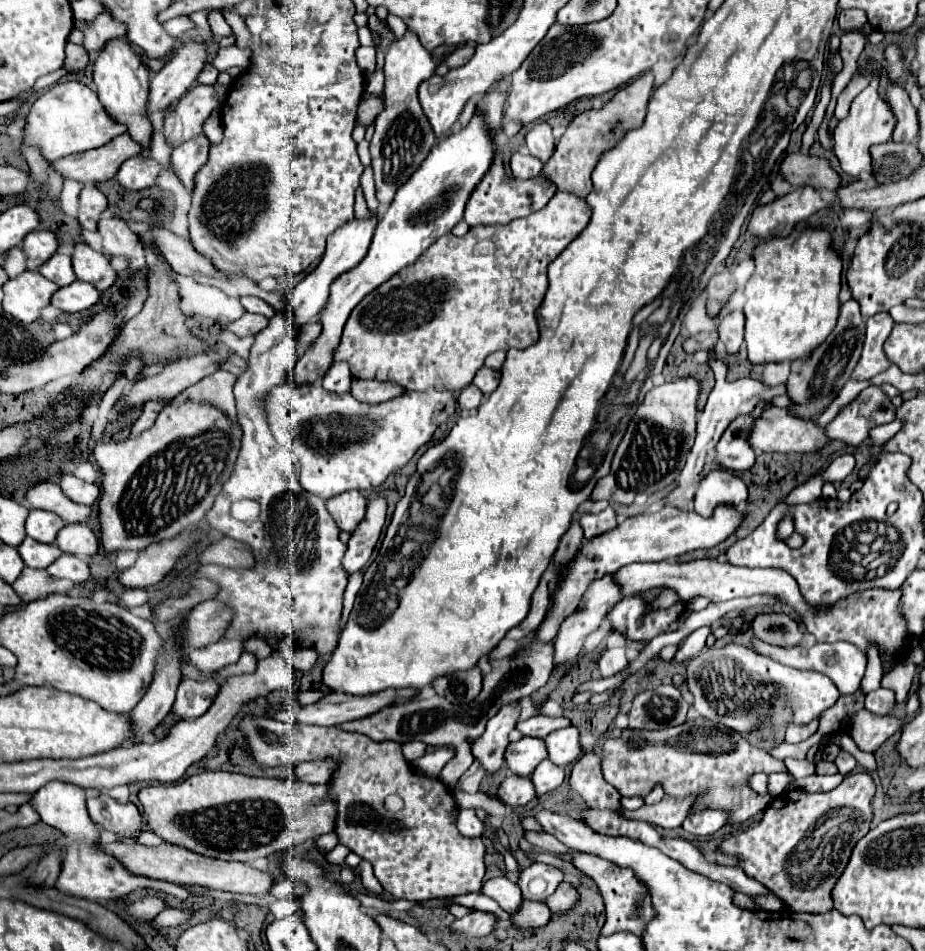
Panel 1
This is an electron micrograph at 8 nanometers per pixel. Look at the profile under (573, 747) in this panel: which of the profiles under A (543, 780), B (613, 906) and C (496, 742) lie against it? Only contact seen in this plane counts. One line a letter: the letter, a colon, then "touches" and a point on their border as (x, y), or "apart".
A: touches (554, 763)
B: apart
C: apart

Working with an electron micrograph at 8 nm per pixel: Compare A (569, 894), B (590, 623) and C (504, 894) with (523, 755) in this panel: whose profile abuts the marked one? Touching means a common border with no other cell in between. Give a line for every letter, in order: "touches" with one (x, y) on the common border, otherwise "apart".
A: apart
B: apart
C: apart

